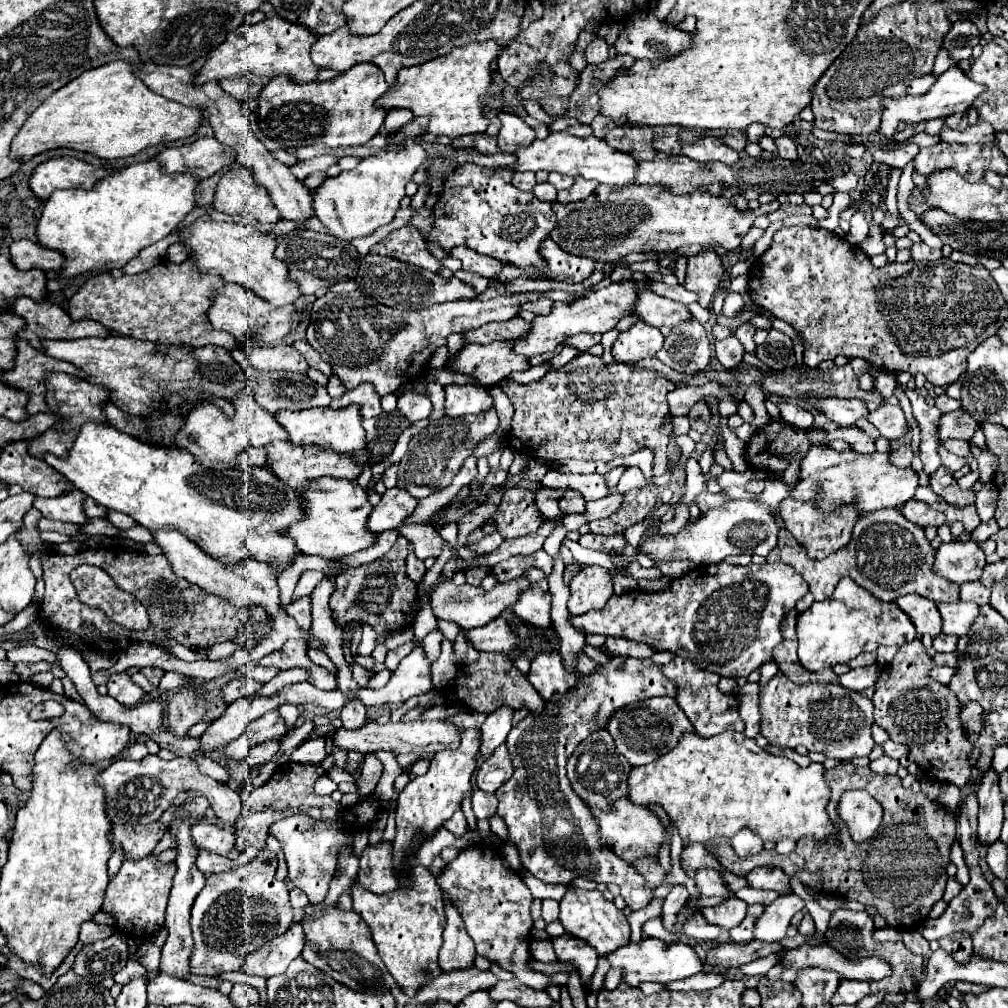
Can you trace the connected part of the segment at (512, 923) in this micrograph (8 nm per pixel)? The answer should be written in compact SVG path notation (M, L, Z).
M476 844L464 848L456 856L456 860L452 860L438 876L438 884L450 894L456 908L460 910L466 930L474 940L476 952L480 956L486 956L488 960L496 960L502 968L512 972L516 980L520 980L522 984L538 992L546 992L546 988L554 984L552 982L554 974L546 974L530 968L530 960L532 960L530 904L534 898L528 886L524 884L522 876L504 864L498 850L494 850L488 844L482 846Z

